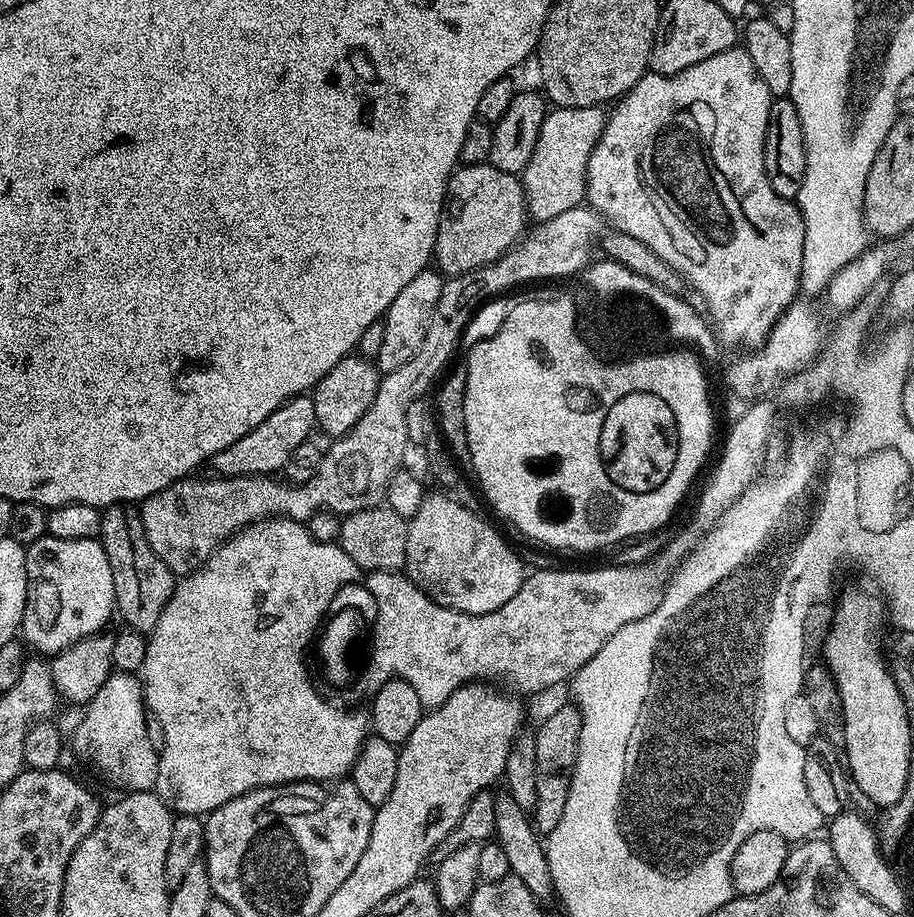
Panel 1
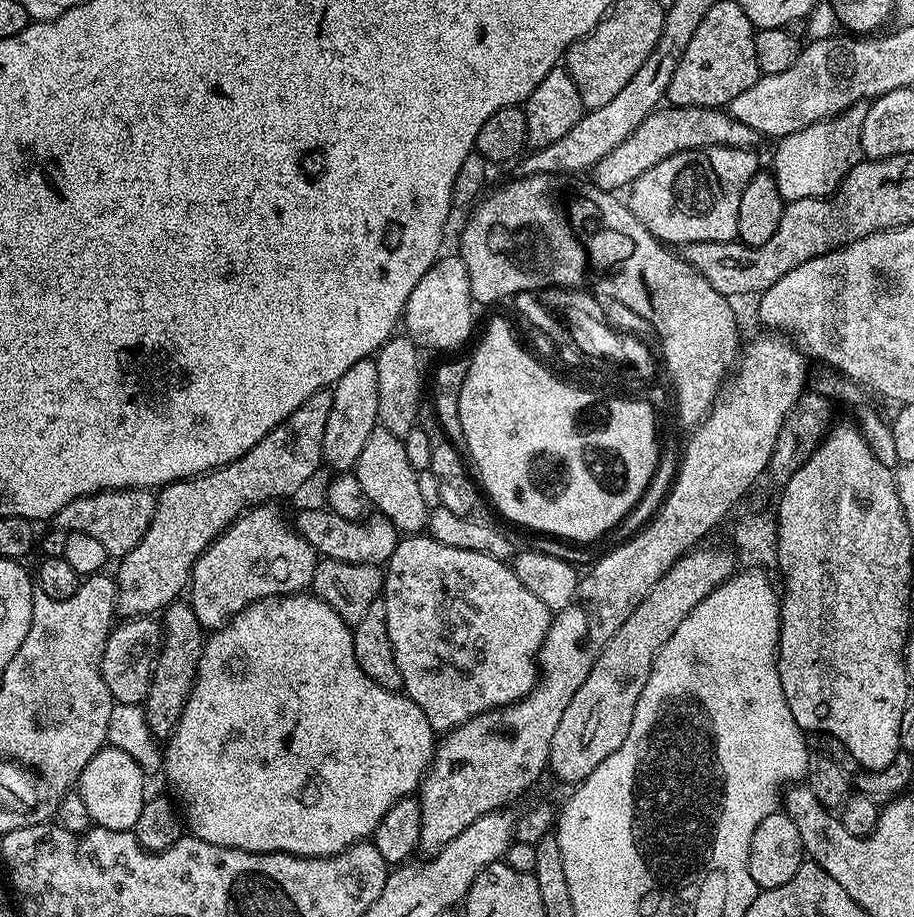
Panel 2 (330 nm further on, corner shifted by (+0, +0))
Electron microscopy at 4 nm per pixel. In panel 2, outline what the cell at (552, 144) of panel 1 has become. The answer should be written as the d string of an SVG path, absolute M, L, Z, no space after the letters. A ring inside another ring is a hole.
M661 106L651 112L610 154L606 154L591 169L590 176L595 185L607 192L615 193L618 188L627 189L646 170L650 170L658 162L670 158L676 152L685 152L694 148L751 148L761 143L759 132L750 130L750 126L742 126L742 122L733 120L727 111L718 108L699 108L698 106Z

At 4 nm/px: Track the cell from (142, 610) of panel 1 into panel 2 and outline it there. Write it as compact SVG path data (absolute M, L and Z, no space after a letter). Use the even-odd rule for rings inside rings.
M177 602L169 604L164 609L160 655L156 657L156 665L152 668L148 696L142 705L153 737L167 738L176 729L184 703L188 700L188 695L192 693L192 687L196 681L196 671L200 668L205 639L205 629L201 628L191 603Z

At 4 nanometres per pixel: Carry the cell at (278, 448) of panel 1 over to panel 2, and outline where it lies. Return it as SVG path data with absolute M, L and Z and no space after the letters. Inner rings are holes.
M323 388L315 392L290 418L276 425L258 446L242 454L234 462L221 468L204 472L201 476L191 476L189 480L176 480L159 489L155 497L153 517L150 518L148 529L142 534L141 540L129 553L119 557L120 564L114 571L116 581L116 612L124 618L138 616L155 617L163 613L169 604L181 599L180 591L189 587L192 579L192 568L196 559L213 544L217 536L233 524L237 518L257 508L259 504L280 502L283 496L292 496L319 468L324 458L324 435L326 434L326 418L330 418L332 409L332 388Z

